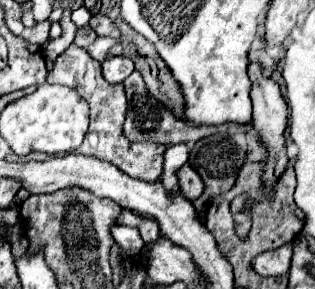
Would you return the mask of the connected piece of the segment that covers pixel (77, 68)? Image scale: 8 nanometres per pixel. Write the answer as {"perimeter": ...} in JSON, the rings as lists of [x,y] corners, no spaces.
{"perimeter":[[[70,44],[64,54],[60,54],[54,62],[54,70],[49,72],[46,78],[50,84],[58,84],[76,88],[80,96],[84,96],[90,104],[90,116],[92,124],[88,128],[88,136],[80,146],[80,154],[92,156],[104,162],[110,162],[124,170],[128,176],[140,178],[144,182],[156,182],[162,174],[162,154],[166,146],[148,140],[148,142],[134,142],[124,134],[124,120],[128,114],[128,100],[122,84],[110,84],[102,76],[102,66],[98,60],[94,60],[84,48]]]}

